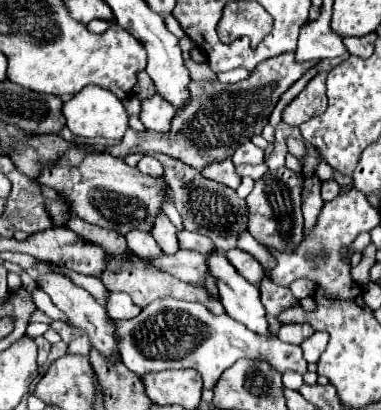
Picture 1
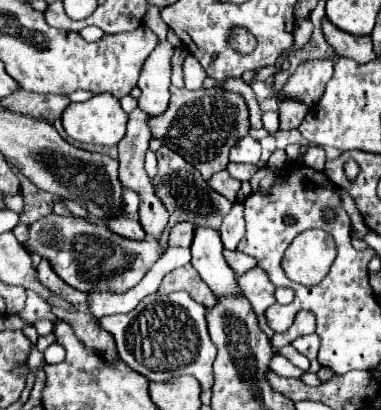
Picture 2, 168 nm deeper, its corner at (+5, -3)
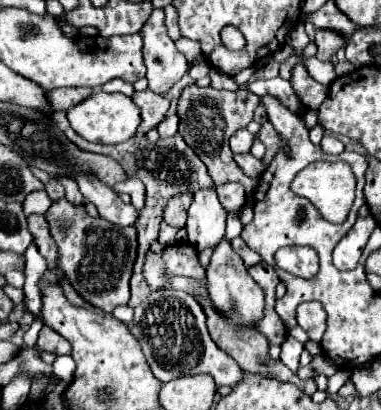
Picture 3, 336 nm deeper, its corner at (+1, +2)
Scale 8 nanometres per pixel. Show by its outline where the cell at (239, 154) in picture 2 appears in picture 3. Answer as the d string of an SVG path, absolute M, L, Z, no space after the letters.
M237 130L233 136L231 136L231 152L233 154L245 154L251 150L253 146L253 140L255 136L249 132L249 130Z

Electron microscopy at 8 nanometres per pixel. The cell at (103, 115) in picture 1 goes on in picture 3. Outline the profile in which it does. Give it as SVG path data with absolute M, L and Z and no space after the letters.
M97 92L93 96L89 96L87 100L83 100L81 104L67 110L67 118L71 122L71 128L79 136L83 136L89 142L101 142L101 144L121 144L121 142L129 140L141 122L139 108L133 104L133 100L129 96L123 96L119 92L115 92L115 94Z

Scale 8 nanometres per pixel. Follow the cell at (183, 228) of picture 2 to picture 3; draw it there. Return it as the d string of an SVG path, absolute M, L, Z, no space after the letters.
M181 194L175 196L173 200L169 200L165 212L163 212L163 220L173 226L173 228L185 228L185 220L187 220L187 208L191 204L191 196L189 194Z

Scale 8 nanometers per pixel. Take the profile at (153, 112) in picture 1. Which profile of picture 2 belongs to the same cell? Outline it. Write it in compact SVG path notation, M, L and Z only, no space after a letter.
M159 41L141 69L141 77L137 83L137 87L143 91L139 97L139 107L151 117L163 113L169 105L171 57L173 47L169 45L169 41Z

